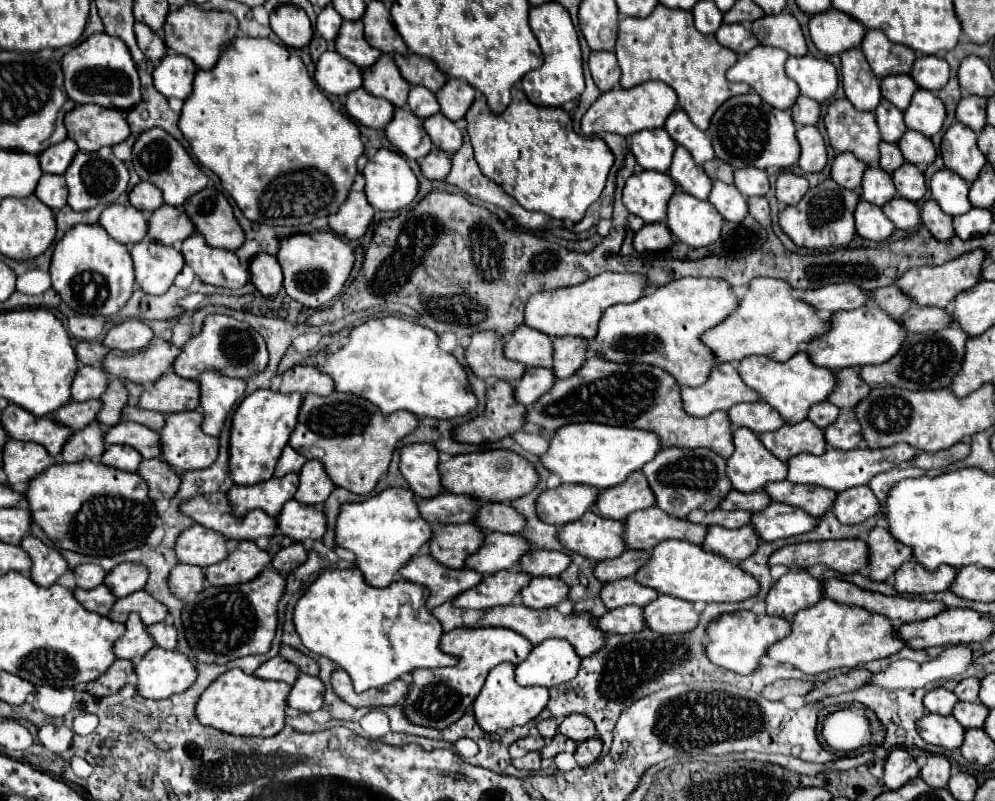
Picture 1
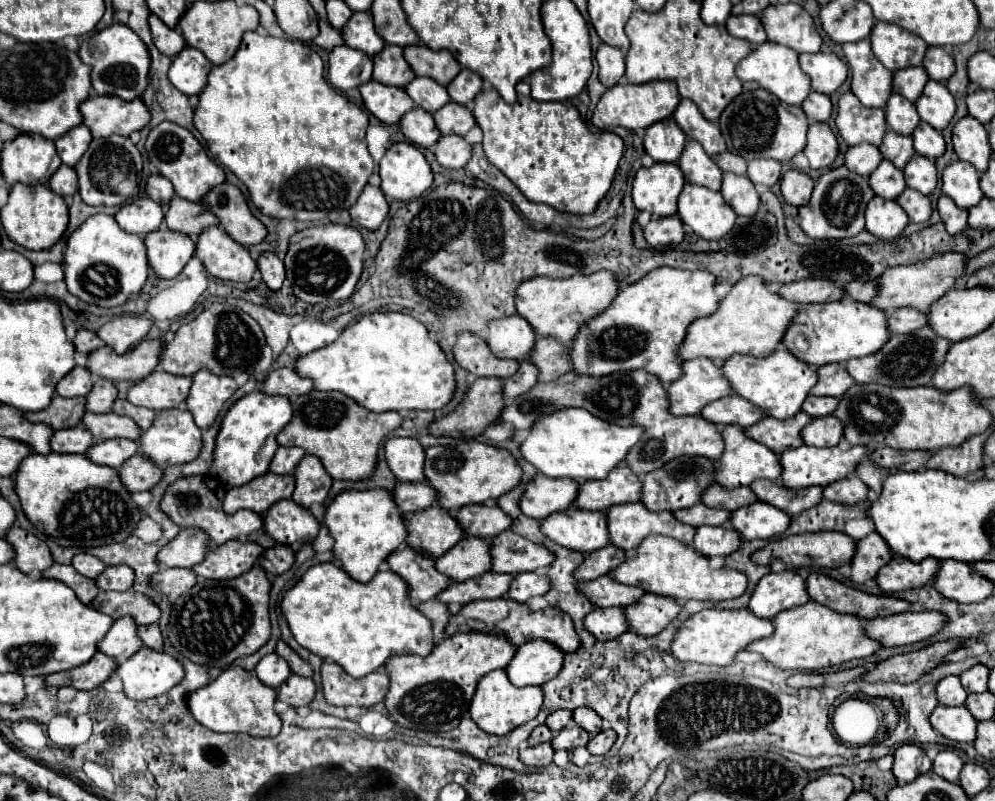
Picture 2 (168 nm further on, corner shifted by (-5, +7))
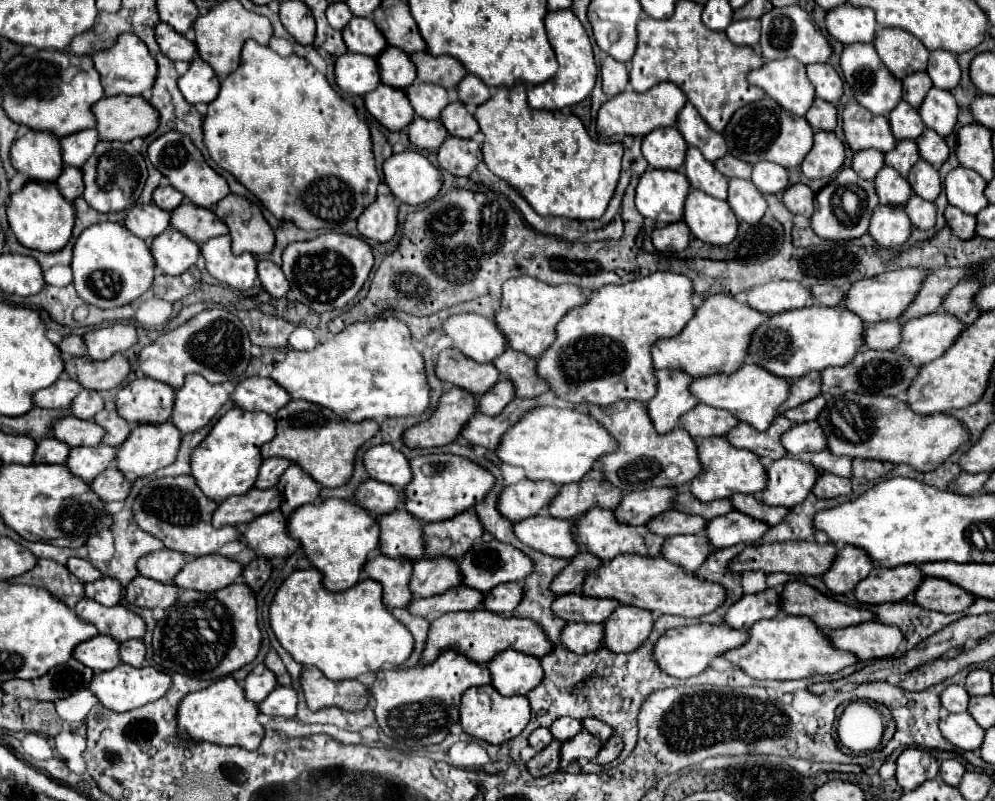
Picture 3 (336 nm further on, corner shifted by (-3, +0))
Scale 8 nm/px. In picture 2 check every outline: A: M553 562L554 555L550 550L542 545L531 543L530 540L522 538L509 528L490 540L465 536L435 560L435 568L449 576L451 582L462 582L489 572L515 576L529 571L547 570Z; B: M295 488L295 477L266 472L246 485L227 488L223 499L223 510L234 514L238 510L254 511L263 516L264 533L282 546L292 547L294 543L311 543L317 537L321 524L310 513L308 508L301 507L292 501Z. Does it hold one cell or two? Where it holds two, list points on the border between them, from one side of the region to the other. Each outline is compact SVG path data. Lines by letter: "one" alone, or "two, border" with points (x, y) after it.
A: two, border (489, 540), (490, 556), (490, 571)
B: two, border (291, 498), (277, 500), (263, 515)

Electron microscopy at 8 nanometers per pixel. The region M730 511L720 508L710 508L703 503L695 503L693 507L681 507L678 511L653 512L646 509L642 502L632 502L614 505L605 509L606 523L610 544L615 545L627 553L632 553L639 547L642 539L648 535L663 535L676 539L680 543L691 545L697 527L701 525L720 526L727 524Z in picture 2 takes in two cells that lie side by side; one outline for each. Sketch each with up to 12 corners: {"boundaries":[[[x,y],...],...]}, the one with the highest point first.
{"boundaries":[[[642,502],[605,509],[610,544],[627,553],[648,535],[691,545],[696,528]],[[703,503],[673,511],[677,521],[697,528],[727,524],[730,511]]]}

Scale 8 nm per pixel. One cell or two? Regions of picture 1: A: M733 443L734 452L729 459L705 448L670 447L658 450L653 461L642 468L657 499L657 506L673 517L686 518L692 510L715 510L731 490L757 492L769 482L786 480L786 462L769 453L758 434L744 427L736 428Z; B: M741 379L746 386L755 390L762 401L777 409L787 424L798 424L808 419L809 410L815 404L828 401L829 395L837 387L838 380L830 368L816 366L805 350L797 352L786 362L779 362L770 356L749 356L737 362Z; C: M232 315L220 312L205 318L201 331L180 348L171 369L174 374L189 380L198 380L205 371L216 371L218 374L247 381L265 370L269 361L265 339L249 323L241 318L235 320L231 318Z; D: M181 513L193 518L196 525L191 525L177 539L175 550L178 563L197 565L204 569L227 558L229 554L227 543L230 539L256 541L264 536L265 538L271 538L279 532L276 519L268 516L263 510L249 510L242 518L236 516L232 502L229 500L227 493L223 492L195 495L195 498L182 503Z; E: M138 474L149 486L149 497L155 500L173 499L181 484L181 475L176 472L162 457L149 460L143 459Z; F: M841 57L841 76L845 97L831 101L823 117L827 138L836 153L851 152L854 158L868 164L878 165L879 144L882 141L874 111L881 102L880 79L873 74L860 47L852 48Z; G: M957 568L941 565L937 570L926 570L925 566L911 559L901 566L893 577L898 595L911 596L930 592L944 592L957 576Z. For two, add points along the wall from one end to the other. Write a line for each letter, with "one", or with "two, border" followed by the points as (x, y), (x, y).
A: two, border (726, 459), (726, 476), (734, 488)
B: one
C: one
D: two, border (196, 525), (199, 524), (206, 528), (215, 529), (230, 538)
E: one
F: two, border (845, 96), (859, 110), (873, 111)
G: one

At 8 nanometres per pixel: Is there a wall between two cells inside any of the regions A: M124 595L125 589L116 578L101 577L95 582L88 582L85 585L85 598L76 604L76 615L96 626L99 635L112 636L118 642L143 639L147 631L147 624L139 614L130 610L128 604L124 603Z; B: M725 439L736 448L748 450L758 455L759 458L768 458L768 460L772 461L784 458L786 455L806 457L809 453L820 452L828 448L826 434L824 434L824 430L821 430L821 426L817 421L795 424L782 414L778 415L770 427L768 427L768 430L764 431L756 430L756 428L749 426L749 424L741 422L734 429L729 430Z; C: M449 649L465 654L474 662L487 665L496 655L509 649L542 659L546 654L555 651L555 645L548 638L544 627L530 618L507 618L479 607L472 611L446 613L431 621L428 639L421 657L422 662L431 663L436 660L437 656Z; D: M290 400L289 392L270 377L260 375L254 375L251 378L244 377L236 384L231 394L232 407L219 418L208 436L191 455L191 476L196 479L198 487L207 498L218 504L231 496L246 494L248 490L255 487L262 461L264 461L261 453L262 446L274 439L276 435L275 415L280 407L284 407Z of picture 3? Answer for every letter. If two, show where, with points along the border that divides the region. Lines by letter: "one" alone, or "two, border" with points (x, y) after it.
A: two, border (85, 597), (106, 606), (123, 602)
B: two, border (793, 423), (781, 438), (783, 447), (788, 454)
C: one
D: two, border (232, 406), (239, 406), (250, 411), (263, 411), (274, 416)

